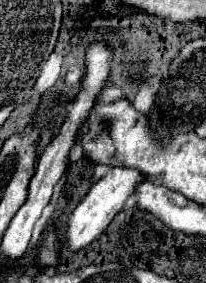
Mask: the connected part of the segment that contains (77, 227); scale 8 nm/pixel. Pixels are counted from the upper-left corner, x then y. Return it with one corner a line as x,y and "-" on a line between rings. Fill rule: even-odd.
114,167
98,183
94,183
92,189
88,191
88,195
80,201
80,205
68,217
68,231
66,231
68,247
72,251
80,251
88,243
92,243
110,225
110,221
116,217
116,213
124,207
126,199
134,193
134,187
138,187
138,183
142,183
142,181
144,181
144,175
138,173
136,169

